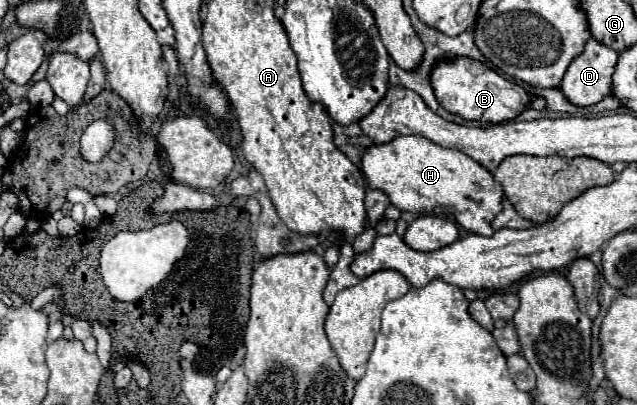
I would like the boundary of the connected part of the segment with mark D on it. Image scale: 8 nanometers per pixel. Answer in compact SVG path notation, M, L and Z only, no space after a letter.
M589 39L585 51L573 59L563 81L563 95L577 107L589 107L611 93L611 77L617 63L617 51Z

